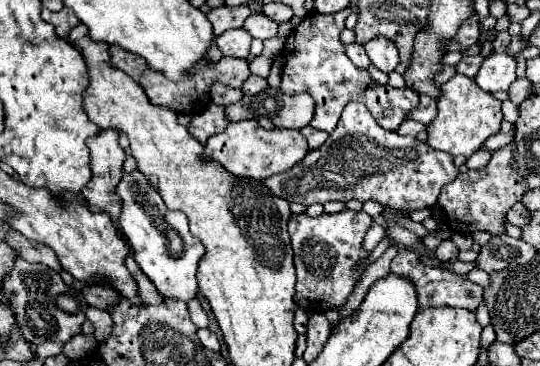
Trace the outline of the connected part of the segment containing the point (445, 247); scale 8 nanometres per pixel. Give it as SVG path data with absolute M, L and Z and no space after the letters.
M447 239L447 241L443 241L437 249L435 249L435 257L439 259L439 261L443 261L443 263L447 263L447 261L451 261L451 259L457 259L457 247L455 247L455 243L451 241L451 239Z

